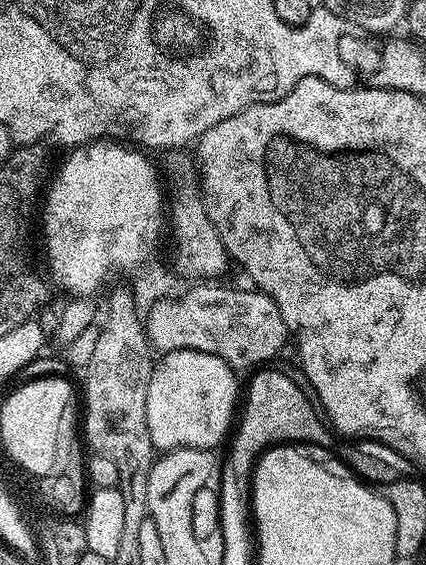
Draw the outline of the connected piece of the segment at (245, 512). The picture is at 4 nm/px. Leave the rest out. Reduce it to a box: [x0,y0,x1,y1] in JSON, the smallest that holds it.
[221,368,335,518]

